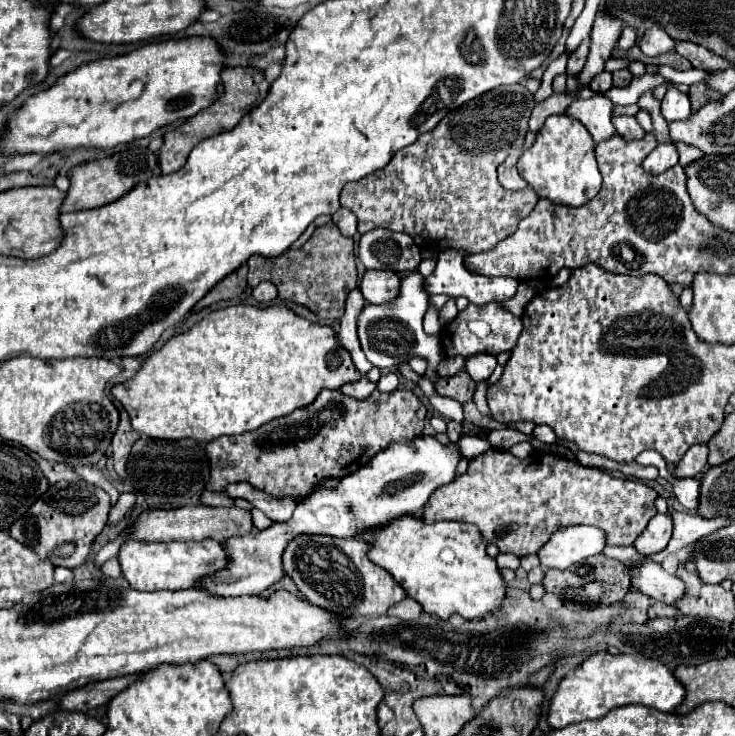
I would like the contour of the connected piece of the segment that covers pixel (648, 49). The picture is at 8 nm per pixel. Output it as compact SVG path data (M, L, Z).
M652 26L650 30L646 30L646 34L642 36L640 40L640 48L646 56L658 56L658 54L664 54L668 50L674 48L674 40L664 32L660 30L658 26Z

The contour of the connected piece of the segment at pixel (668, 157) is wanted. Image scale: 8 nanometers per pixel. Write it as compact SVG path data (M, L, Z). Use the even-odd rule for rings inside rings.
M660 142L642 162L642 166L648 174L662 174L664 170L672 168L674 164L678 164L678 152L672 144L664 144L664 142Z

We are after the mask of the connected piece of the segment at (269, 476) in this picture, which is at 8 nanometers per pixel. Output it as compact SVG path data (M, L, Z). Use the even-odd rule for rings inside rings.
M322 390L306 408L274 418L258 430L240 436L220 436L208 442L204 450L206 456L212 456L212 480L206 484L206 490L220 492L232 482L248 482L276 498L294 496L296 500L304 500L322 480L344 478L364 466L390 442L406 442L422 434L424 418L426 406L410 390L374 390L366 400L344 396L340 390Z

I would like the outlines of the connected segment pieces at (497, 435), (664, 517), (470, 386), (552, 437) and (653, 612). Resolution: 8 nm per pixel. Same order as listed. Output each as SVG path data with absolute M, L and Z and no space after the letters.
M503 427L490 431L487 439L493 448L509 450L514 444L534 440L534 436L532 434L523 434L511 427Z
M656 514L646 530L636 538L634 548L640 556L652 556L656 552L662 552L672 536L672 518L668 514Z
M460 370L458 374L442 378L440 382L436 382L436 390L442 396L464 402L464 400L472 400L474 390L476 390L476 382L472 380L472 376L466 370Z
M536 426L534 428L534 432L532 432L540 442L546 442L546 444L552 444L552 442L556 442L556 434L554 434L554 430L550 428L550 426Z
M654 602L650 608L648 608L648 616L650 618L678 618L678 608L676 606L668 606L664 602Z

